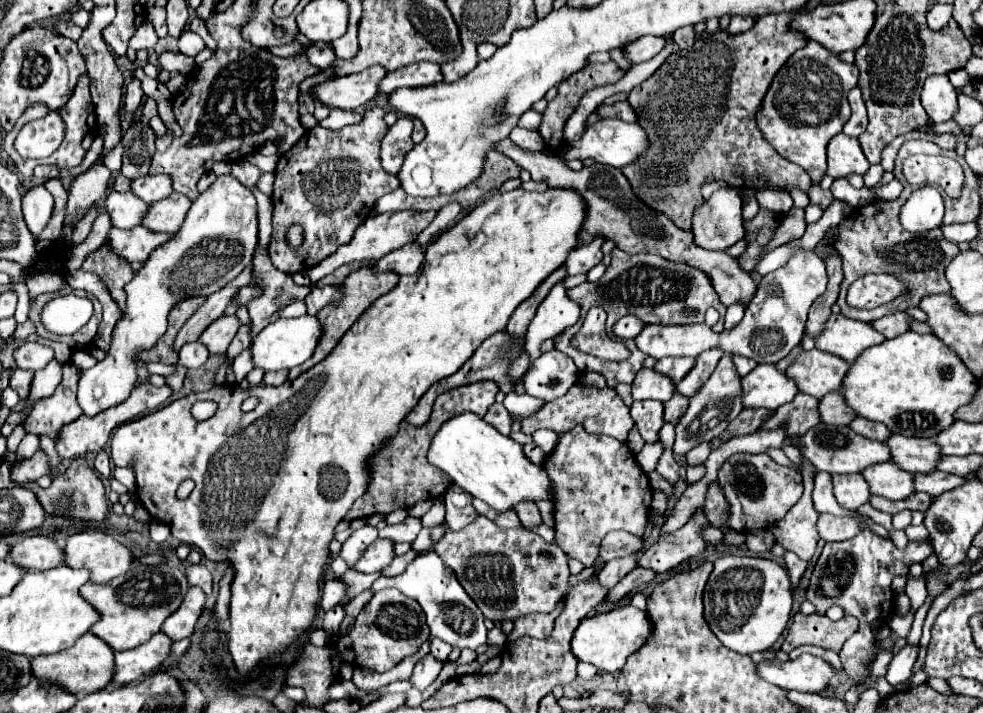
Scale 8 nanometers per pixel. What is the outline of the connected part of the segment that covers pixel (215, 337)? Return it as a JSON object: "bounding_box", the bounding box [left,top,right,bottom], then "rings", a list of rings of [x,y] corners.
{"bounding_box":[201,316,237,354],"rings":[[[221,316],[201,334],[201,342],[211,354],[225,354],[237,334],[237,316]]]}

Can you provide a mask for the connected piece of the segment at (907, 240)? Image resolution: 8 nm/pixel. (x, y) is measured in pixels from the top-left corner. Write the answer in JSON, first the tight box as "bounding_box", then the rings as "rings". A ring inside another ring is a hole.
{"bounding_box":[827,146,959,322],"rings":[[[905,146],[899,150],[897,160],[895,160],[895,178],[901,180],[903,194],[893,200],[893,202],[871,202],[863,208],[859,208],[859,212],[855,210],[855,214],[851,214],[849,218],[845,218],[835,230],[831,230],[827,234],[827,240],[837,234],[839,242],[837,242],[837,250],[841,250],[843,256],[843,272],[845,272],[845,280],[841,284],[841,292],[839,292],[839,308],[843,312],[843,316],[853,318],[853,320],[863,320],[863,322],[873,322],[885,314],[893,314],[893,312],[901,312],[909,306],[917,306],[921,302],[923,296],[929,294],[947,294],[949,292],[949,284],[945,280],[945,266],[953,260],[953,256],[959,252],[959,246],[953,242],[947,242],[943,238],[941,228],[933,228],[929,232],[923,234],[913,234],[913,232],[905,232],[905,228],[899,222],[899,210],[901,206],[907,202],[907,198],[917,190],[915,186],[911,186],[903,176],[901,176],[901,164],[907,158],[905,154]],[[865,274],[891,274],[897,276],[903,284],[905,284],[905,292],[901,294],[901,298],[891,300],[889,304],[881,304],[873,310],[861,310],[861,308],[853,308],[847,304],[845,296],[847,296],[847,288],[861,276]]]}

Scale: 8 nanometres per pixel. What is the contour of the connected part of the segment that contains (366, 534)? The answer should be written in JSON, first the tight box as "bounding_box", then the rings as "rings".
{"bounding_box":[341,526,378,566],"rings":[[[363,526],[357,532],[349,536],[349,540],[341,548],[341,558],[347,562],[347,566],[353,566],[359,556],[362,556],[367,547],[378,538],[378,530],[373,526]]]}

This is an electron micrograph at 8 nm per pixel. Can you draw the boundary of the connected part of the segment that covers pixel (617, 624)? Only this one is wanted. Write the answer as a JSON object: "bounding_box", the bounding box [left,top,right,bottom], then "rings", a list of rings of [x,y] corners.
{"bounding_box":[571,604,653,674],"rings":[[[627,604],[623,608],[615,608],[611,612],[581,620],[581,624],[577,626],[571,638],[571,652],[573,656],[577,656],[577,660],[593,664],[601,672],[613,674],[619,672],[625,666],[625,660],[647,642],[651,628],[653,626],[647,612]]]}

